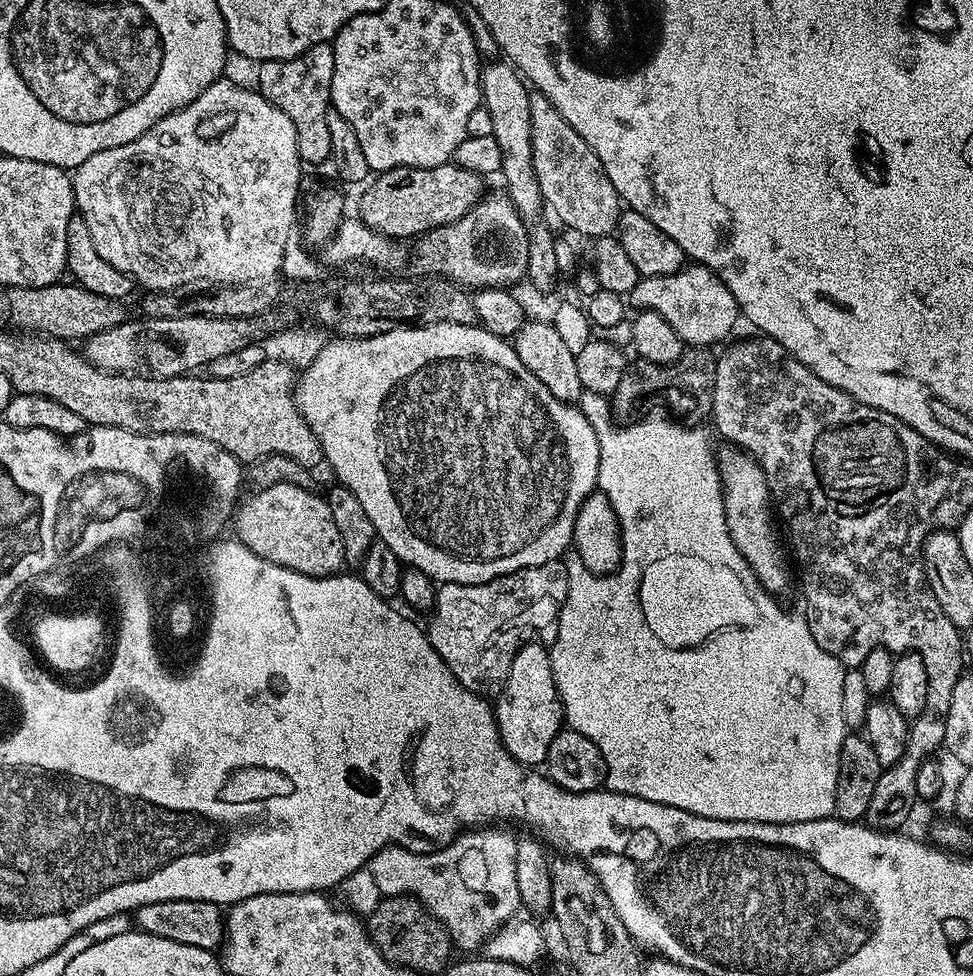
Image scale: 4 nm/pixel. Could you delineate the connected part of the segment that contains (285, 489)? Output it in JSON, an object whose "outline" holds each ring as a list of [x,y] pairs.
{"outline":[[[288,483],[254,492],[253,496],[245,495],[235,509],[234,536],[258,558],[307,576],[334,576],[345,567],[342,534],[338,534],[332,508],[321,493]]]}

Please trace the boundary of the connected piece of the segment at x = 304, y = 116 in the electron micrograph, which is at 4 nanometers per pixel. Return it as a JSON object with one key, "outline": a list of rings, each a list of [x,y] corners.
{"outline":[[[315,44],[289,60],[259,61],[256,72],[256,84],[261,96],[265,96],[290,122],[294,122],[294,134],[298,138],[298,154],[305,165],[320,164],[332,155],[330,150],[330,126],[326,126],[326,118],[332,102],[332,79],[334,78],[334,50],[332,44]]]}

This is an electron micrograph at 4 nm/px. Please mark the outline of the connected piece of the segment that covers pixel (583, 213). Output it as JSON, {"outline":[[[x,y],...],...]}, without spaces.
{"outline":[[[538,91],[530,94],[530,126],[534,172],[542,189],[545,207],[569,231],[591,238],[611,235],[619,225],[622,201],[594,150],[562,118],[553,103]]]}

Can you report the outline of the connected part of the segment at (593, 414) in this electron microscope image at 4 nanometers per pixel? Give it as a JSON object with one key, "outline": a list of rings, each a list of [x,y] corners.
{"outline":[[[586,391],[581,392],[578,407],[580,411],[584,413],[584,417],[590,422],[590,426],[594,426],[594,430],[596,431],[598,450],[600,451],[596,487],[599,491],[604,493],[605,498],[609,500],[610,506],[613,508],[614,514],[617,516],[617,522],[620,524],[622,554],[619,568],[611,575],[592,573],[583,565],[583,562],[577,558],[572,558],[572,561],[567,561],[566,564],[568,569],[568,593],[566,594],[566,602],[560,611],[560,616],[556,619],[554,629],[556,641],[550,644],[550,655],[552,657],[552,669],[554,670],[554,682],[560,695],[560,701],[564,707],[564,719],[567,727],[578,734],[586,734],[586,738],[590,738],[590,742],[594,742],[594,746],[598,746],[598,750],[602,750],[602,758],[606,758],[606,766],[608,767],[608,778],[606,781],[607,791],[621,792],[622,794],[630,794],[638,798],[646,798],[646,802],[658,802],[666,806],[674,806],[678,810],[686,810],[690,814],[698,814],[702,818],[714,818],[715,820],[793,824],[794,822],[829,819],[829,817],[835,813],[835,787],[838,786],[839,755],[842,754],[842,746],[846,735],[846,729],[844,729],[844,675],[846,675],[846,669],[839,660],[835,660],[826,650],[822,650],[822,646],[818,646],[818,642],[814,642],[814,634],[810,634],[807,619],[805,619],[803,615],[791,616],[790,613],[783,612],[783,610],[780,609],[780,604],[776,601],[779,599],[760,585],[758,578],[754,574],[754,570],[750,570],[746,558],[742,558],[738,546],[734,546],[734,542],[730,538],[728,527],[726,526],[724,484],[720,481],[718,452],[717,449],[712,449],[711,438],[700,429],[700,426],[689,426],[687,423],[677,422],[667,415],[664,415],[665,417],[648,416],[645,420],[633,419],[631,422],[621,423],[624,425],[619,428],[619,426],[615,424],[617,421],[614,419],[609,397],[603,396],[602,394],[594,394],[593,392]]]}

